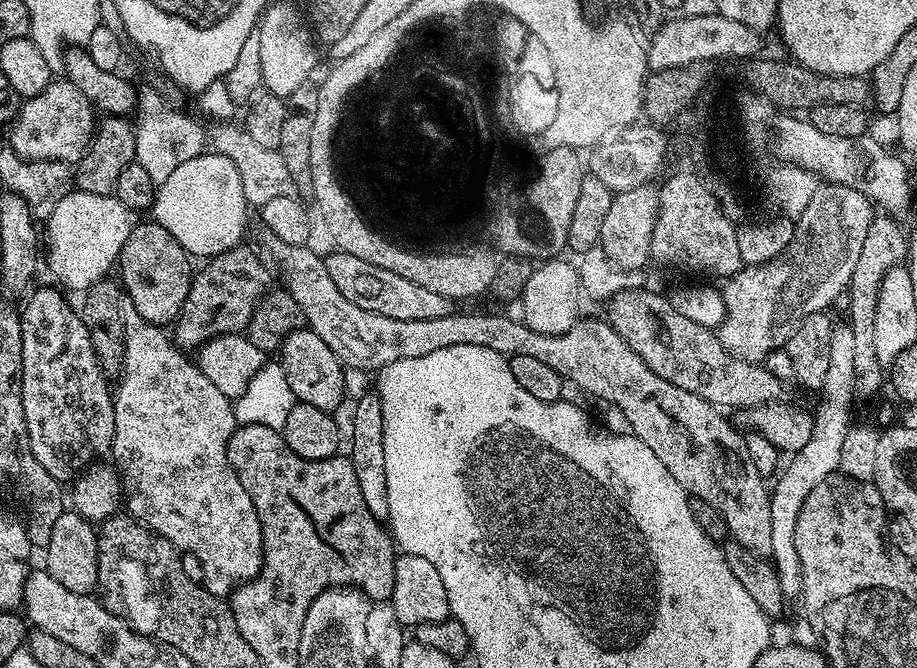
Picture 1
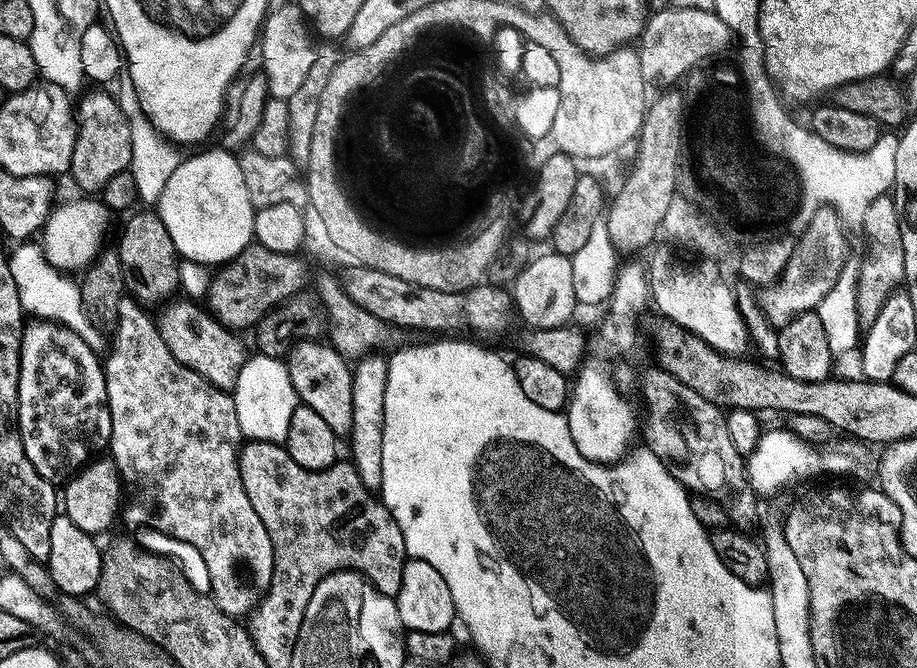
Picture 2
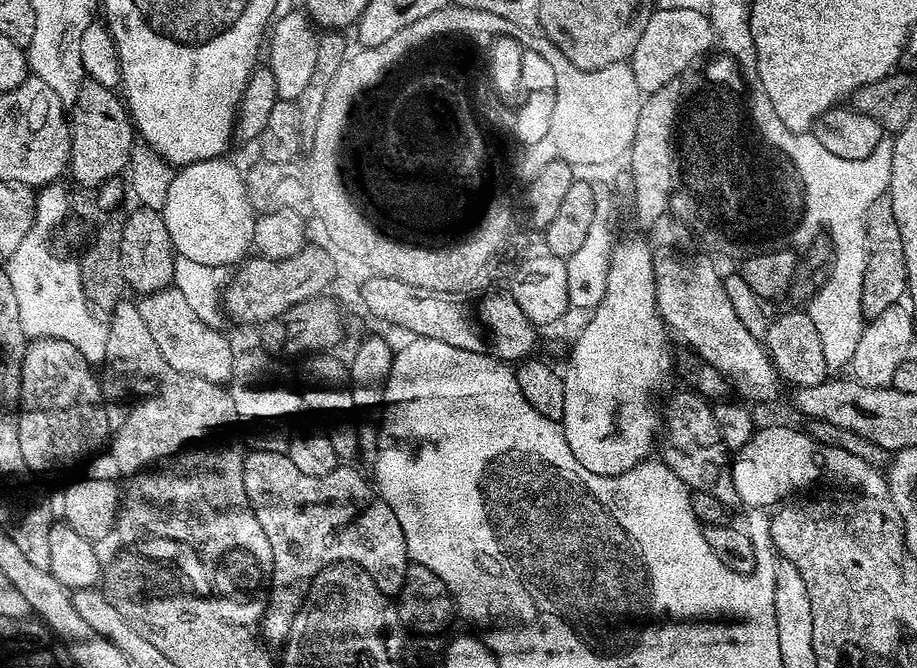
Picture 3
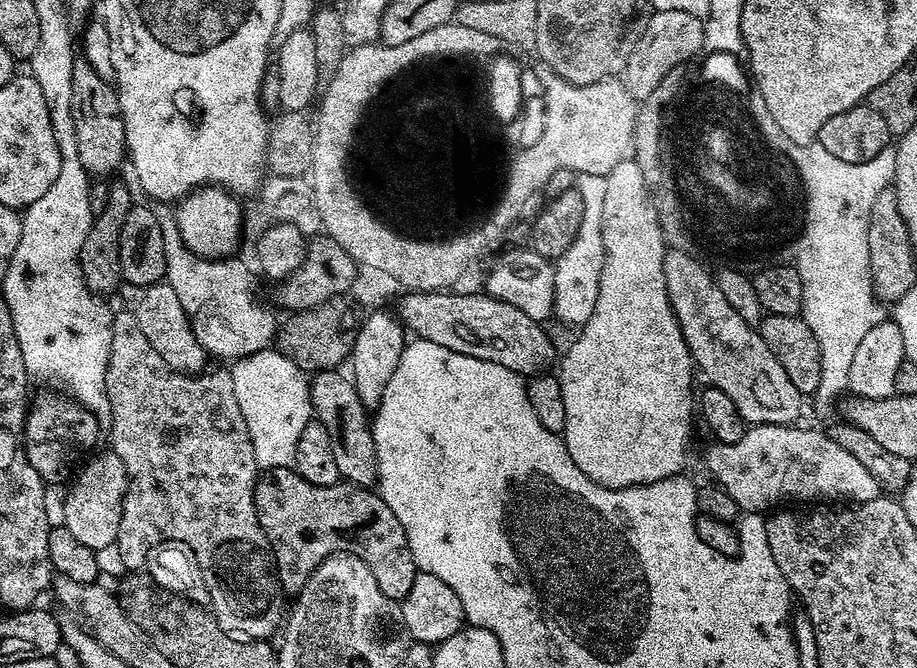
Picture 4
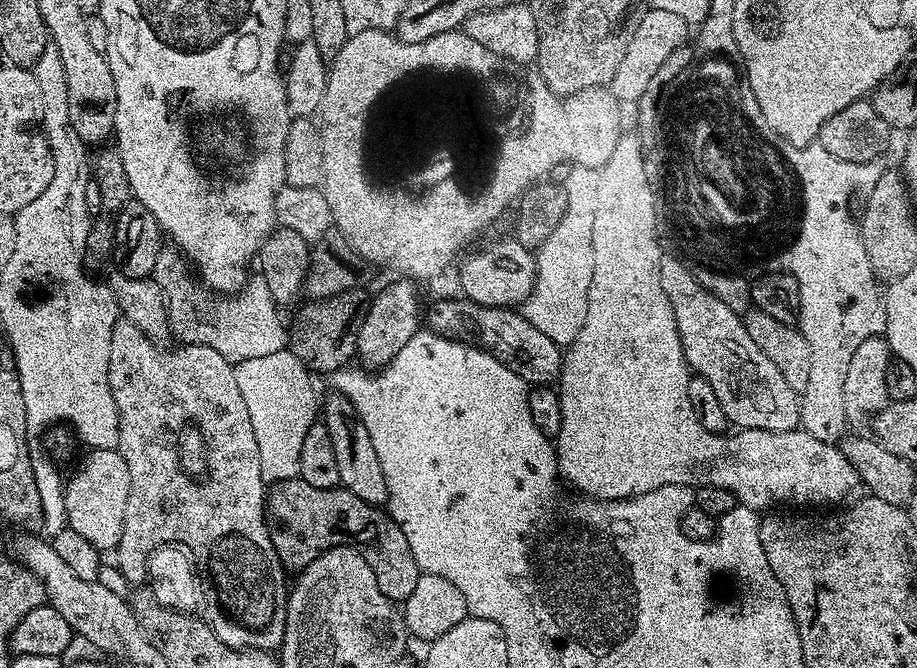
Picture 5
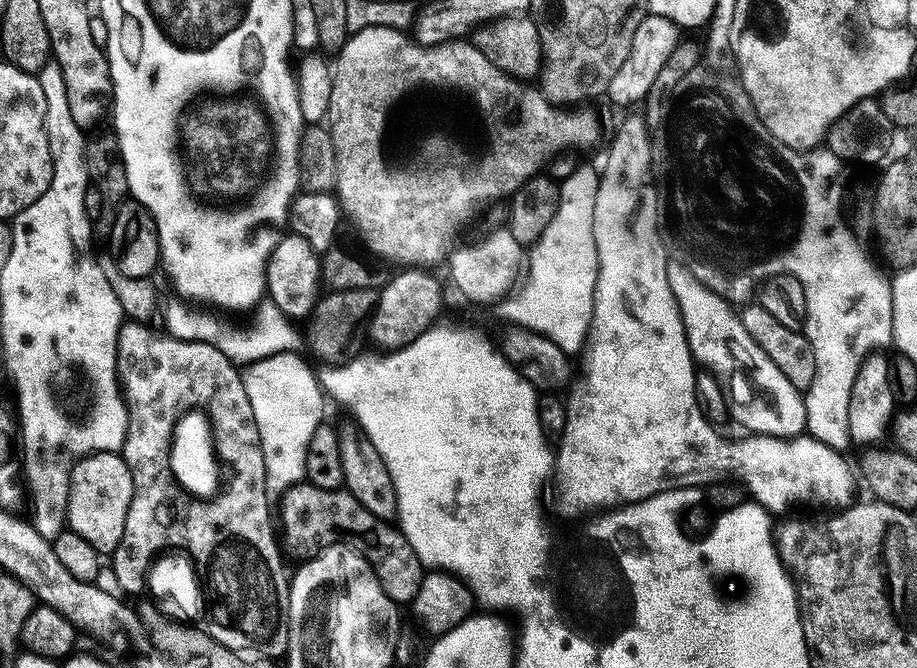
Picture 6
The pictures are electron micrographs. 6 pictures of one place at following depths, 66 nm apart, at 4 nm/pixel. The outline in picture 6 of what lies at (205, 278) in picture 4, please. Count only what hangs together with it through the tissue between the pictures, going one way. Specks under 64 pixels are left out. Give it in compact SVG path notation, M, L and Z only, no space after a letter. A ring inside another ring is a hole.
M264 300L259 303L257 310L256 328L230 330L220 326L210 318L198 318L190 314L182 314L178 305L170 304L166 308L167 327L165 326L165 329L169 335L180 336L184 341L206 341L208 344L214 345L222 350L232 364L239 368L244 368L272 354L282 352L301 353L305 349L306 340L303 333L301 331L299 333L295 329L297 327L278 310L276 304Z

